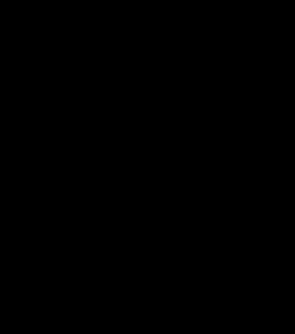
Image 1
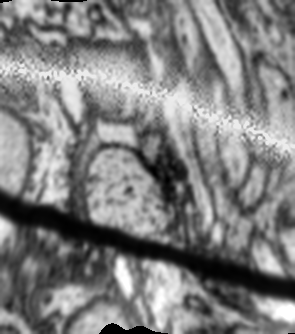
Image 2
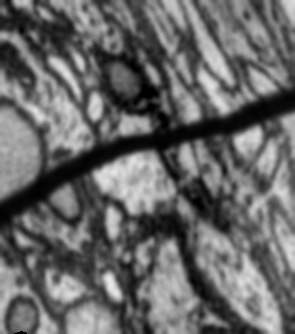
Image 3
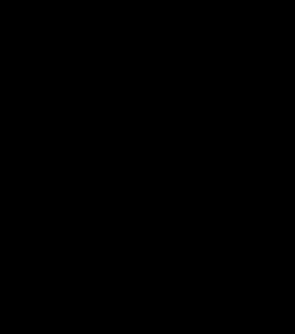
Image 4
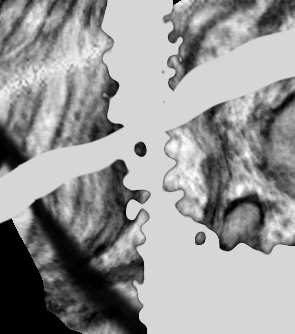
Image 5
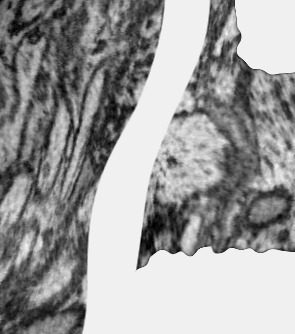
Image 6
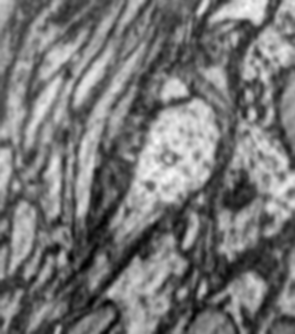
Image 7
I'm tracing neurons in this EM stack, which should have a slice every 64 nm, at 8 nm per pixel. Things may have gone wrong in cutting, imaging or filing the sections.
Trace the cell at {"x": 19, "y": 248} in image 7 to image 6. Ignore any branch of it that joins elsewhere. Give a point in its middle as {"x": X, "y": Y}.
{"x": 13, "y": 201}

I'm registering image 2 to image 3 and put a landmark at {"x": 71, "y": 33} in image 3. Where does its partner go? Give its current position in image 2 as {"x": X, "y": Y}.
{"x": 62, "y": 36}

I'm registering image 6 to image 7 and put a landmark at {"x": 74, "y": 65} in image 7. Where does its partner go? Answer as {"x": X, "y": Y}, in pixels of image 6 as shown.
{"x": 52, "y": 53}

